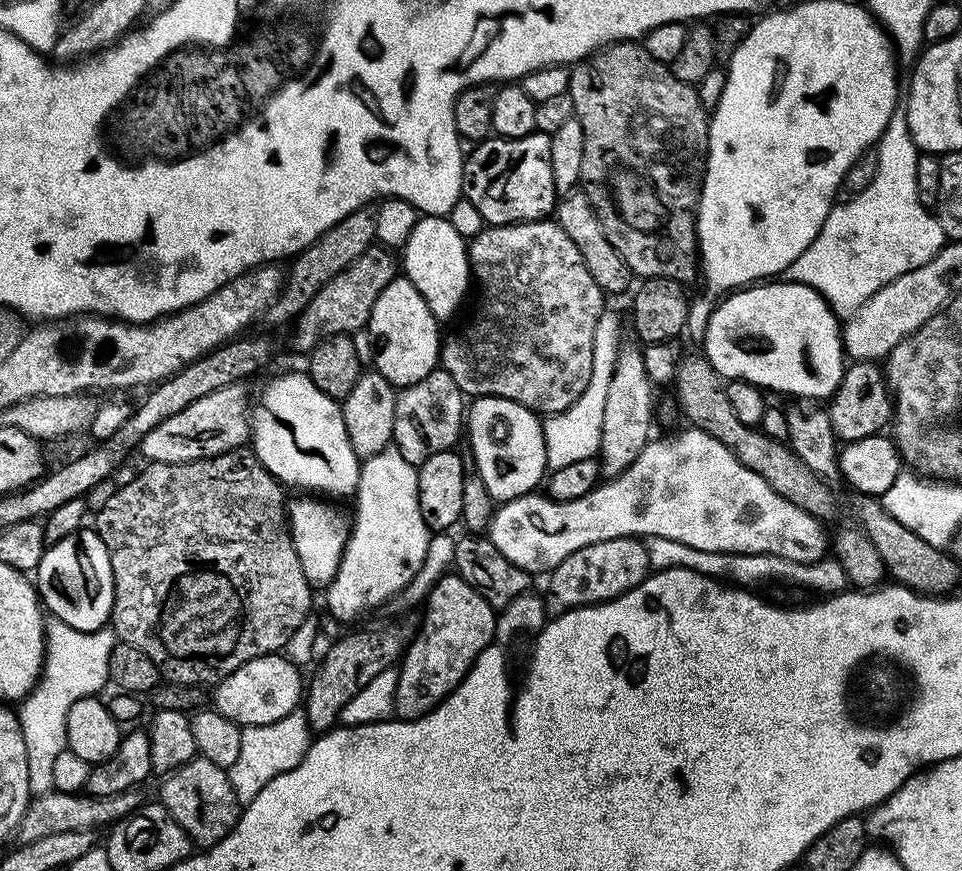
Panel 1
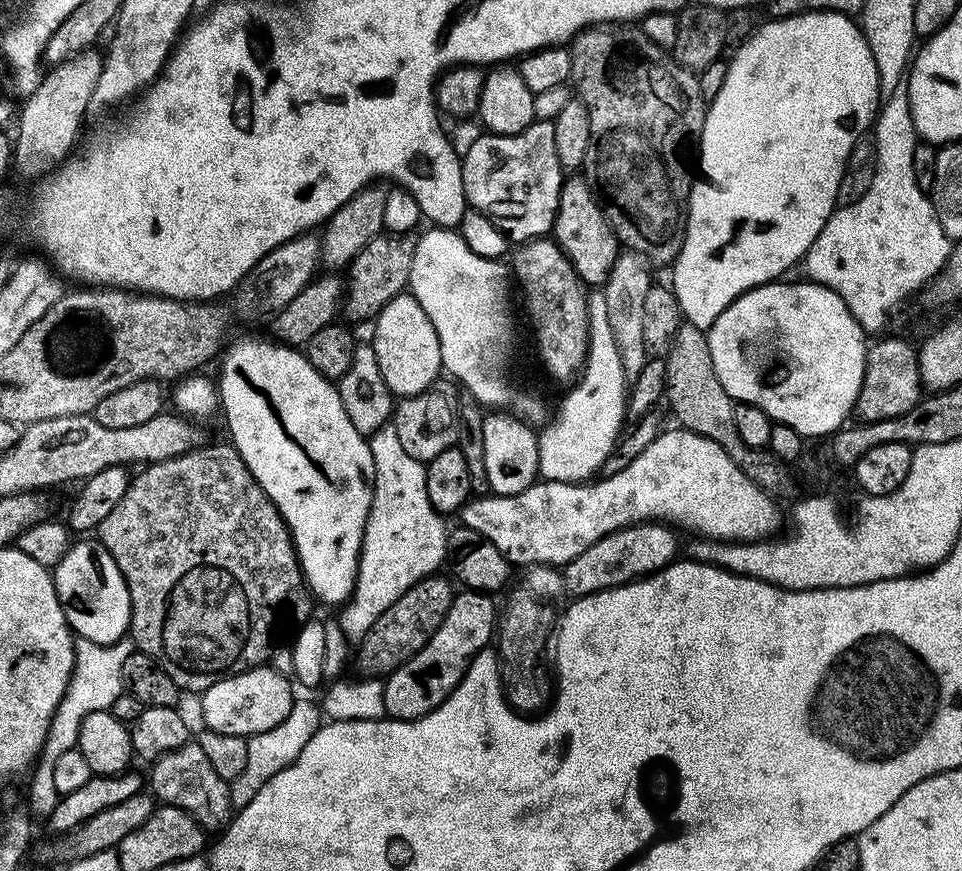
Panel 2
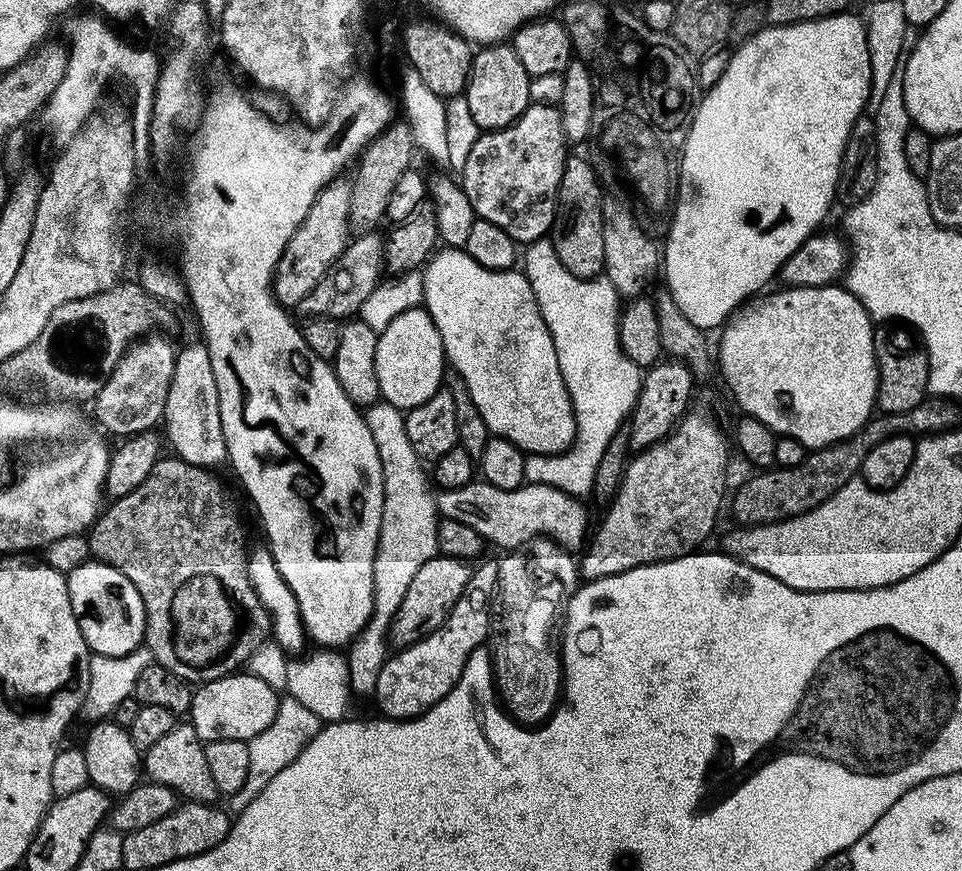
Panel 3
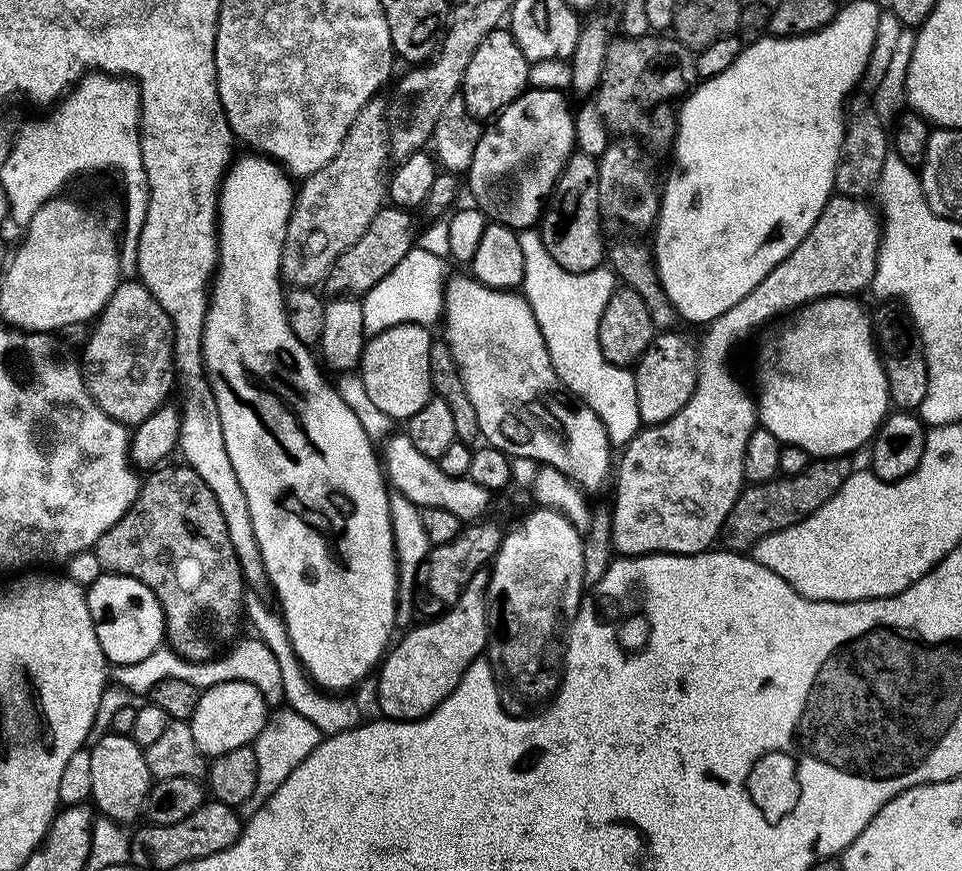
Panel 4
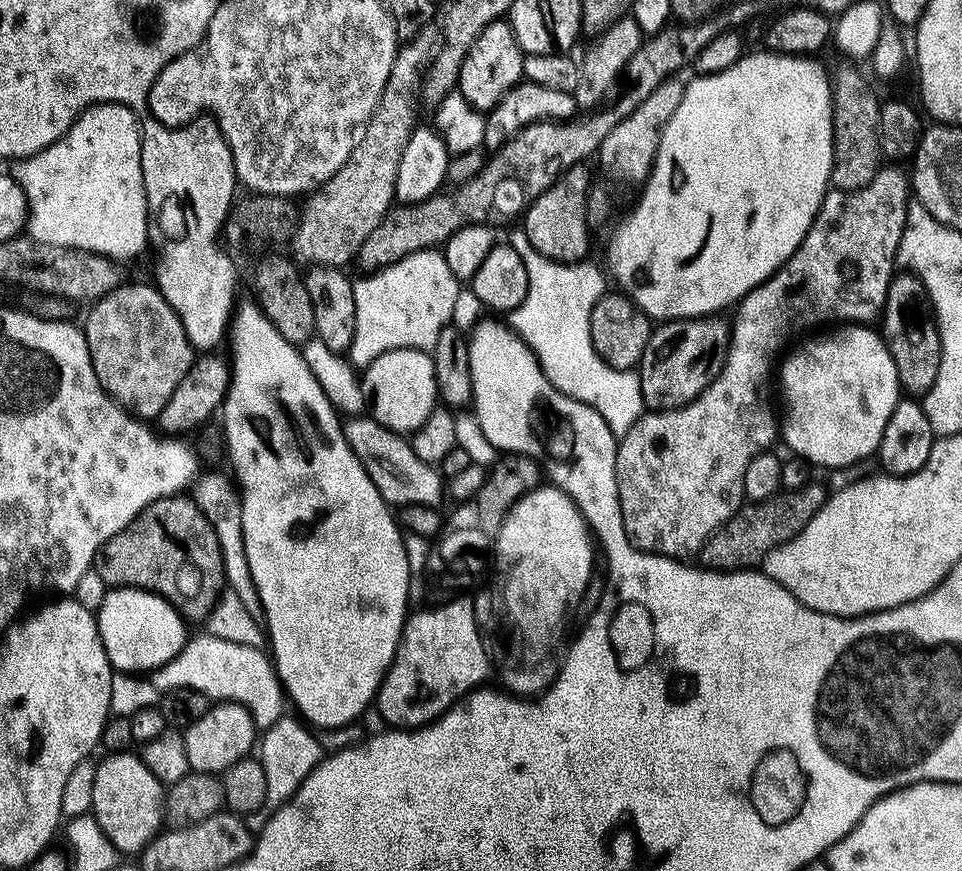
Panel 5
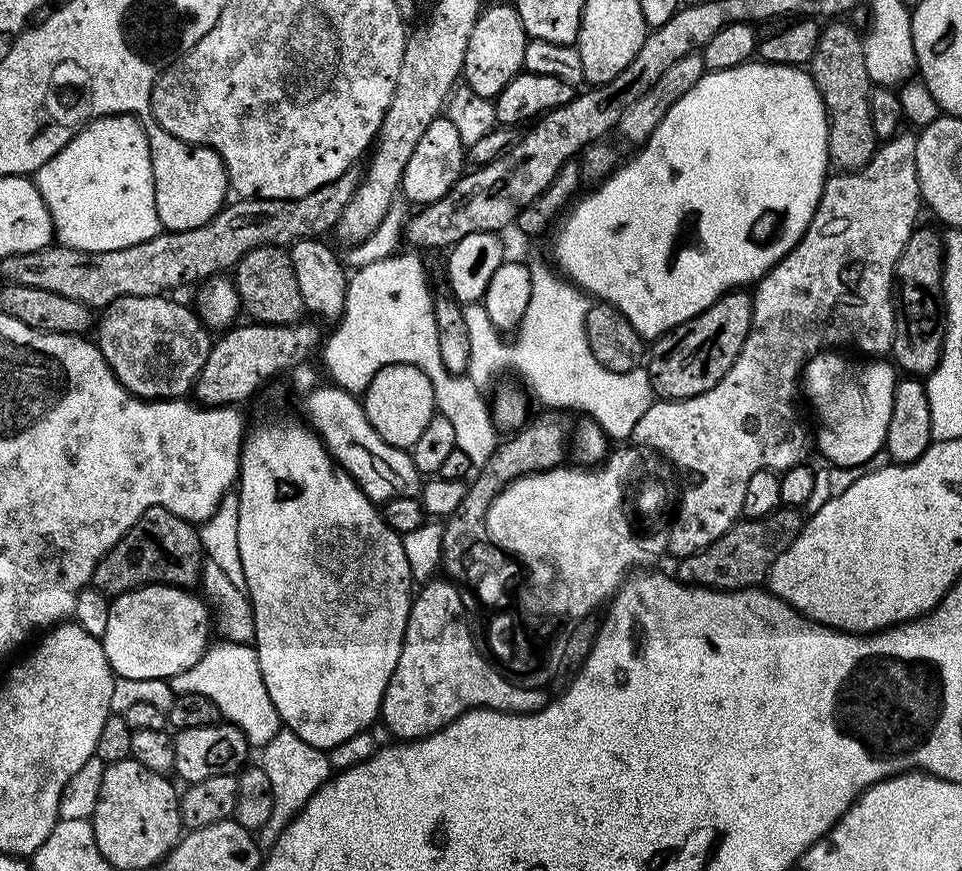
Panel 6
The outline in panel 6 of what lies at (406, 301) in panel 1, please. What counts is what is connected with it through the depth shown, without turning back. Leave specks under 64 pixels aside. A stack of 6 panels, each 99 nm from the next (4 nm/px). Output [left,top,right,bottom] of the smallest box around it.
[362,365,437,450]

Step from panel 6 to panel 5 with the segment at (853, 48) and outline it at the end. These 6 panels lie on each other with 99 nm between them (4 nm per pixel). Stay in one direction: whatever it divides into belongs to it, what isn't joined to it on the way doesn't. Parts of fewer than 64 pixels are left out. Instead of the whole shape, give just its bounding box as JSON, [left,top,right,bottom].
[831,68,882,192]

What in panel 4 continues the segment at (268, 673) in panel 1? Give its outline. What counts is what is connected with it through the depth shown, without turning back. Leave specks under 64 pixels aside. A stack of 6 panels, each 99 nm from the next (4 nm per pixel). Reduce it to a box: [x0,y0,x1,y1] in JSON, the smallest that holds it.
[190,682,270,758]

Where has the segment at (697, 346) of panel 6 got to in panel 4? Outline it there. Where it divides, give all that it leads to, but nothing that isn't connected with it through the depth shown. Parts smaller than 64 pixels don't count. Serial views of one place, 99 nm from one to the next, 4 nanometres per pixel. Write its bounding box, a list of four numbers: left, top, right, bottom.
[634,330,700,425]

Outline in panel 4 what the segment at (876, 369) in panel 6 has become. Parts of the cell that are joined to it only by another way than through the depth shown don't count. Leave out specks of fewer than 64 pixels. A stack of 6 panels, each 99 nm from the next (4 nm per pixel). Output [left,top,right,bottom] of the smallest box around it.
[756,296,890,458]

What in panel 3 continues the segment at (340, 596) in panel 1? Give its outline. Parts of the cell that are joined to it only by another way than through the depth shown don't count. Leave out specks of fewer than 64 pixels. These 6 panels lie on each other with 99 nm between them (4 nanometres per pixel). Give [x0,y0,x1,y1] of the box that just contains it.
[346,398,438,698]

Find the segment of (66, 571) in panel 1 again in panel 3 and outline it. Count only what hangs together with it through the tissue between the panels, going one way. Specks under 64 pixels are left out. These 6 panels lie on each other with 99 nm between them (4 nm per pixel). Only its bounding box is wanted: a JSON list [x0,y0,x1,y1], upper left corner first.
[67,558,146,656]

